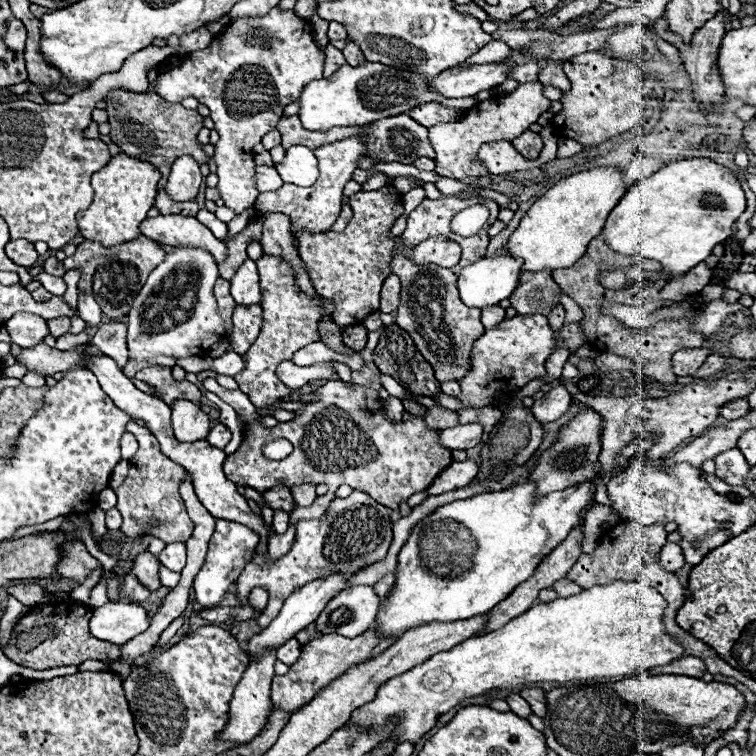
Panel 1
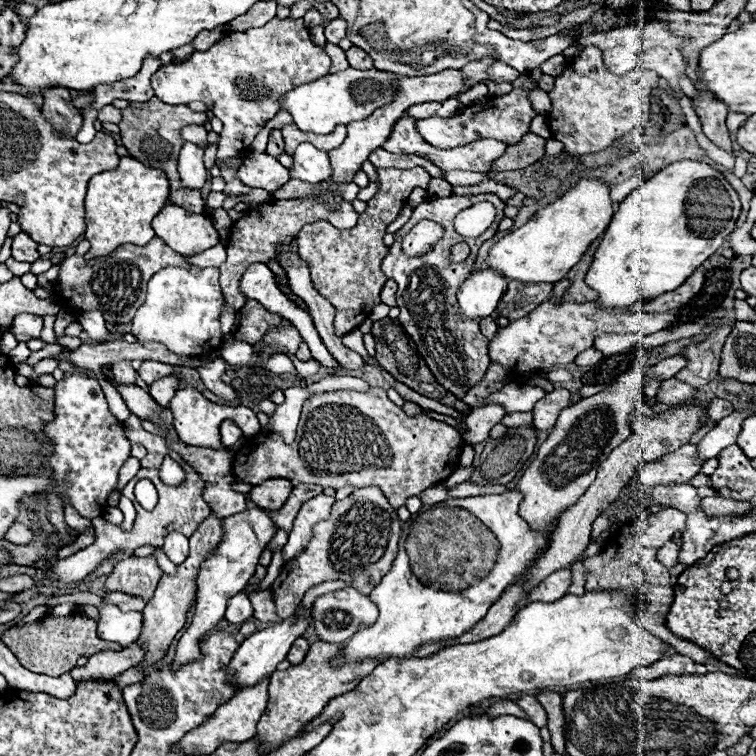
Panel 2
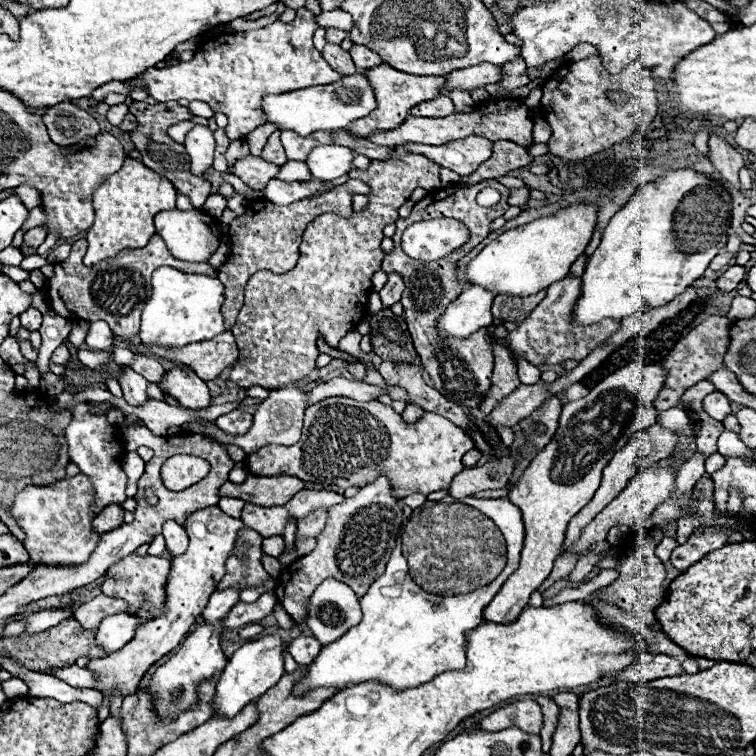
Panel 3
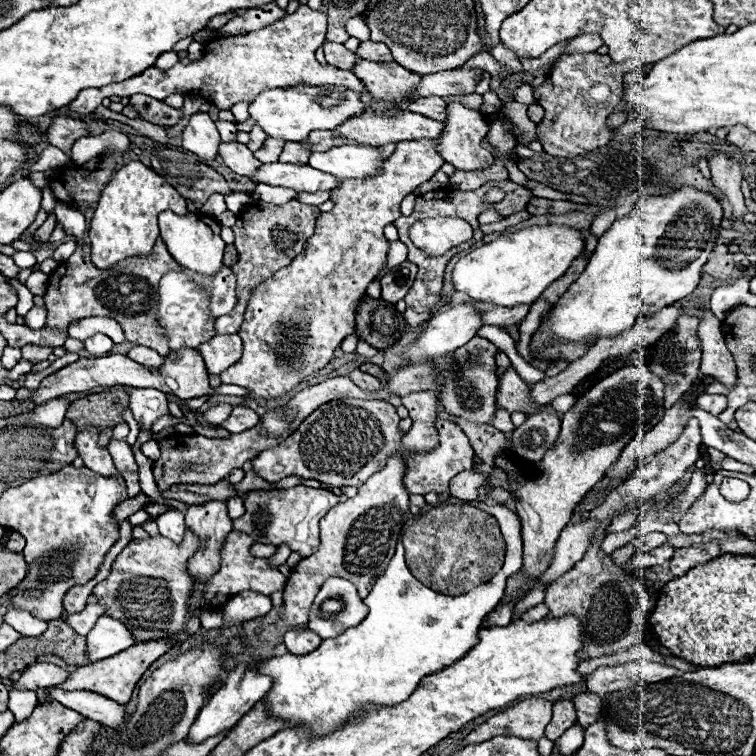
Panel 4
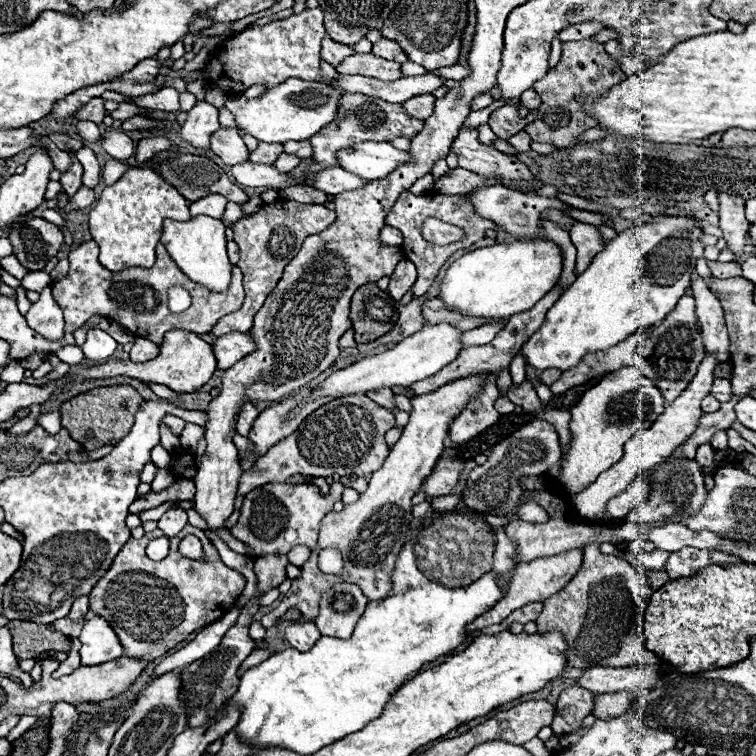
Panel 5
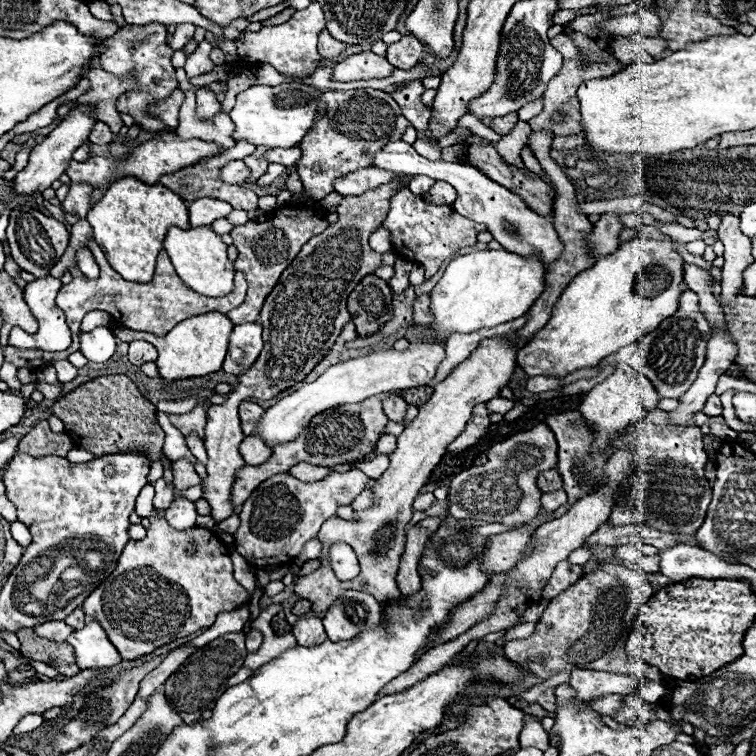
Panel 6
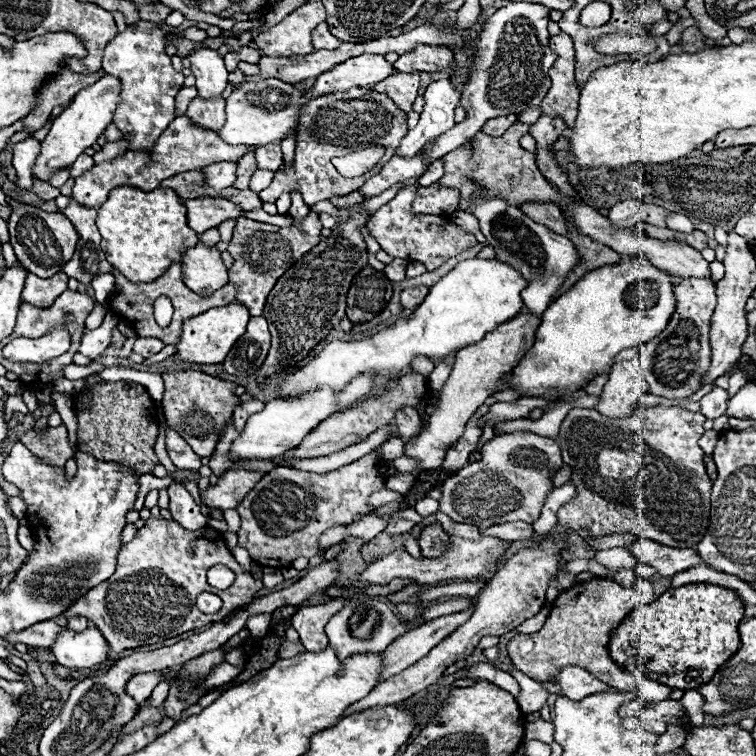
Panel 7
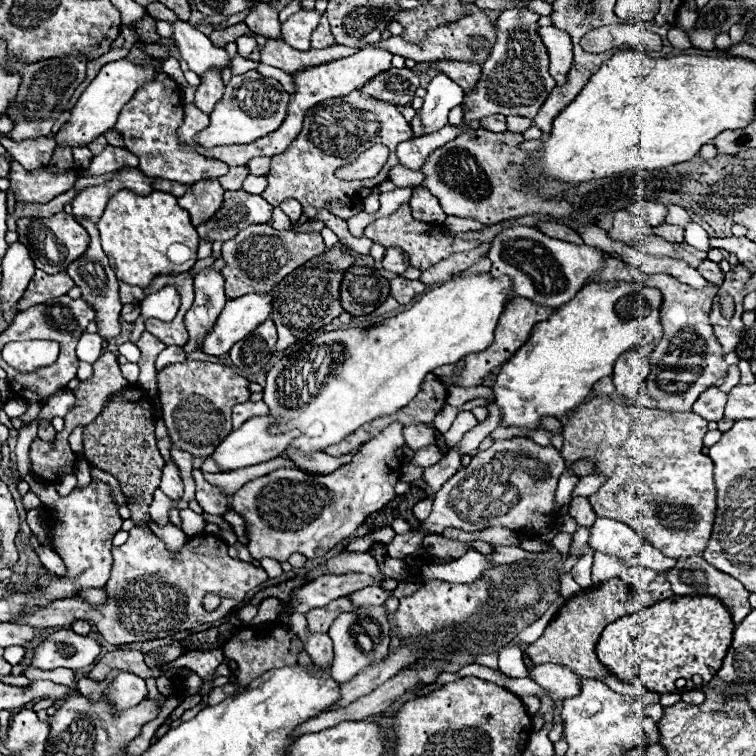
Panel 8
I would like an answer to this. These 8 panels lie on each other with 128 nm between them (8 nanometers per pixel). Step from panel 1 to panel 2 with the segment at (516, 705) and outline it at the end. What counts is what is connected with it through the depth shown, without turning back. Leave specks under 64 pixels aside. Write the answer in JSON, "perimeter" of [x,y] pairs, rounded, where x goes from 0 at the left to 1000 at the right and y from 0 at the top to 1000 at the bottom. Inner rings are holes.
{"perimeter":[[[693,921],[688,926],[683,926],[701,947],[701,955],[706,955],[712,963],[720,963],[725,960],[725,947],[722,947],[722,939],[717,937],[717,931],[706,923],[706,921]]]}

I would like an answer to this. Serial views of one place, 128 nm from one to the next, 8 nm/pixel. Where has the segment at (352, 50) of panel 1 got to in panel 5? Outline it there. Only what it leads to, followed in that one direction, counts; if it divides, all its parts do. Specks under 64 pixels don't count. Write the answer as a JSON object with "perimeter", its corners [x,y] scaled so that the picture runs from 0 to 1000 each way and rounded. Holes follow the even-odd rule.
{"perimeter":[[[503,53],[503,56],[497,56],[492,69],[497,69],[497,74],[508,74],[508,79],[519,79],[519,82],[526,82],[526,85],[540,79],[537,69],[521,53]]]}

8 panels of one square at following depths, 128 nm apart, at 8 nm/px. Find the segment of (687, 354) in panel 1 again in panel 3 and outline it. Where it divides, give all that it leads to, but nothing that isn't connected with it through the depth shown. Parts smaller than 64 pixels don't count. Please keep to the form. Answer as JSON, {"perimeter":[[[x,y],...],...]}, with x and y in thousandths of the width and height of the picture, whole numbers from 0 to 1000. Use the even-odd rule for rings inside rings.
{"perimeter":[[[833,481],[791,505],[772,526],[759,529],[743,540],[735,577],[717,598],[709,601],[709,606],[672,653],[675,664],[690,672],[696,693],[693,728],[685,754],[667,770],[661,783],[640,807],[643,823],[680,823],[698,799],[701,786],[725,765],[733,741],[743,733],[749,693],[786,656],[788,646],[794,643],[799,616],[817,595],[828,590],[828,585],[841,571],[868,561],[870,542],[865,540],[865,529],[876,511],[876,481]]]}

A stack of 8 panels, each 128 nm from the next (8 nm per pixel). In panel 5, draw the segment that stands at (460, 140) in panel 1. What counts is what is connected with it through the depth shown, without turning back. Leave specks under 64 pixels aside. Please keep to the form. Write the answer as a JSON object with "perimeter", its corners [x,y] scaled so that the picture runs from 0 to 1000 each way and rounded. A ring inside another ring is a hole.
{"perimeter":[[[455,124],[450,127],[444,156],[407,185],[413,190],[415,204],[413,204],[413,217],[402,228],[405,243],[413,246],[418,241],[421,228],[447,220],[444,201],[466,196],[468,190],[484,188],[484,185],[516,188],[519,183],[526,183],[526,180],[545,183],[558,172],[558,167],[561,167],[561,159],[534,153],[534,146],[529,143],[529,138],[513,138],[511,132],[497,132],[495,127],[481,127],[481,124]]]}

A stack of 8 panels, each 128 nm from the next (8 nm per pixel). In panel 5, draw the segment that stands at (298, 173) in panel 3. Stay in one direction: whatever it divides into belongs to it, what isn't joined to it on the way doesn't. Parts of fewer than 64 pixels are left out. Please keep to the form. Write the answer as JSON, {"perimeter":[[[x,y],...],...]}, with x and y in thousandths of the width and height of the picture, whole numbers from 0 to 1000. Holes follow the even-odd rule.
{"perimeter":[[[312,217],[307,220],[307,233],[312,241],[323,243],[323,246],[333,246],[333,249],[341,249],[341,246],[357,246],[357,249],[378,249],[378,246],[386,246],[392,241],[384,241],[384,235],[378,230],[370,230],[365,228],[365,222],[360,220],[352,220],[352,217]],[[437,222],[434,228],[423,228],[418,233],[418,249],[423,249],[431,257],[450,257],[450,254],[463,254],[471,249],[479,249],[489,243],[492,238],[481,238],[466,228],[458,228],[452,222]]]}

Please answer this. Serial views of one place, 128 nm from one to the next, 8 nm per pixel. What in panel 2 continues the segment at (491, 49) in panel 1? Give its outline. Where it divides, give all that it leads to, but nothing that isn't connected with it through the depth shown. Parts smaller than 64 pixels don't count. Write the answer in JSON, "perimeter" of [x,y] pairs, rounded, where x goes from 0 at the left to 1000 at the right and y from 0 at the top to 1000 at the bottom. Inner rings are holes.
{"perimeter":[[[627,79],[622,85],[616,85],[608,95],[614,95],[614,108],[619,114],[630,111],[630,108],[640,108],[643,101],[640,101],[640,90],[646,90],[646,85],[653,82],[653,79]]]}

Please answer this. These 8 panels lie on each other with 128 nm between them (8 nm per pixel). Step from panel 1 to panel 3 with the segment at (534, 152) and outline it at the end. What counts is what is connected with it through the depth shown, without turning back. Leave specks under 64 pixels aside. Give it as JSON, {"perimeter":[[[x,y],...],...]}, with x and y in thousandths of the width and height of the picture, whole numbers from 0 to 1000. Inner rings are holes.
{"perimeter":[[[656,185],[648,212],[635,217],[635,222],[622,233],[614,233],[614,238],[622,243],[632,243],[638,238],[661,235],[661,233],[669,233],[675,225],[690,222],[693,217],[701,217],[701,214],[704,209],[698,206],[693,193],[685,193],[672,185]]]}

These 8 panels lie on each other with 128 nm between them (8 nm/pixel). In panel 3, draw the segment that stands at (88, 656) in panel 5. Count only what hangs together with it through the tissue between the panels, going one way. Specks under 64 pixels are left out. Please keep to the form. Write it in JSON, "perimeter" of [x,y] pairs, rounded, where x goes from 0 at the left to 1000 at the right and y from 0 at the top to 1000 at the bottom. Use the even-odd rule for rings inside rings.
{"perimeter":[[[167,810],[140,815],[132,828],[127,831],[127,852],[138,857],[140,865],[148,865],[159,860],[169,847],[177,844],[177,836],[183,831],[183,820]]]}

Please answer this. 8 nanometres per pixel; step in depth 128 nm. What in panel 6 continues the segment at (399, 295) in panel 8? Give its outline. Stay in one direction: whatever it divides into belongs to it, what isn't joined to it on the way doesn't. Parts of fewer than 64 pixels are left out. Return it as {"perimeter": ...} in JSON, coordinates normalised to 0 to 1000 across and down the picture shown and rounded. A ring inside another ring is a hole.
{"perimeter":[[[558,389],[548,397],[548,426],[550,429],[566,429],[571,421],[569,421],[569,392],[566,389]]]}

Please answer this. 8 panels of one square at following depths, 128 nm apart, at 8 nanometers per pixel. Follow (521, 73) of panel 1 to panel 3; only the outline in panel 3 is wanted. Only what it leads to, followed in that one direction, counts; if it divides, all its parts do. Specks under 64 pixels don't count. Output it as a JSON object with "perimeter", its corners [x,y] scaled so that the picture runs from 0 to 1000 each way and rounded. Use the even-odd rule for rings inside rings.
{"perimeter":[[[640,82],[640,85],[630,85],[630,87],[622,87],[622,90],[595,95],[590,101],[590,111],[585,114],[582,124],[593,127],[598,119],[624,122],[632,114],[656,111],[656,108],[661,108],[661,90]]]}

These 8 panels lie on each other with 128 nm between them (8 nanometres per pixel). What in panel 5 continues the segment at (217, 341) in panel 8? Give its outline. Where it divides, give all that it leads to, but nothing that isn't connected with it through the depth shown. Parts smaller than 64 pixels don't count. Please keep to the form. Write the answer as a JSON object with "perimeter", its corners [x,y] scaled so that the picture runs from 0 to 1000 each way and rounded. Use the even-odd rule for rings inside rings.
{"perimeter":[[[225,437],[220,439],[214,455],[212,455],[212,466],[204,476],[190,479],[190,481],[175,481],[175,479],[156,479],[156,476],[143,476],[138,481],[122,484],[116,489],[103,492],[101,497],[93,500],[93,505],[106,505],[111,500],[148,500],[148,497],[175,497],[183,500],[193,508],[204,505],[204,508],[217,508],[230,519],[257,519],[262,513],[267,513],[280,495],[286,492],[286,471],[280,466],[280,458],[275,452],[267,450],[265,442],[259,439],[249,439],[249,437]]]}

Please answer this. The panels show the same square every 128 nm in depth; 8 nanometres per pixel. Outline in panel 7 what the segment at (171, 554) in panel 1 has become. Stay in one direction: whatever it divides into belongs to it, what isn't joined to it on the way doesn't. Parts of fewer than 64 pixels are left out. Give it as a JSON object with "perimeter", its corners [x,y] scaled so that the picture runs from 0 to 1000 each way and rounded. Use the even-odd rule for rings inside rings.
{"perimeter":[[[228,638],[222,643],[222,656],[225,656],[225,677],[241,698],[262,701],[262,698],[272,696],[272,690],[275,690],[272,683],[267,683],[265,669],[257,664],[251,651],[241,640]]]}

